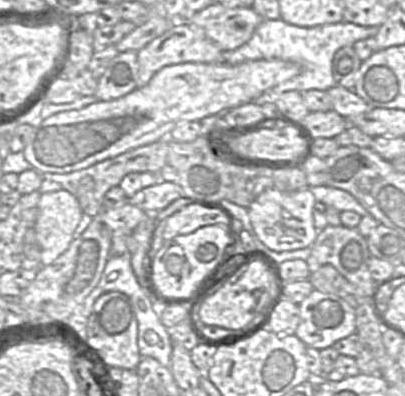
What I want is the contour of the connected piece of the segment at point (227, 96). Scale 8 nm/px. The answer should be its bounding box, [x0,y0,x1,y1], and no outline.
[23,60,300,174]

